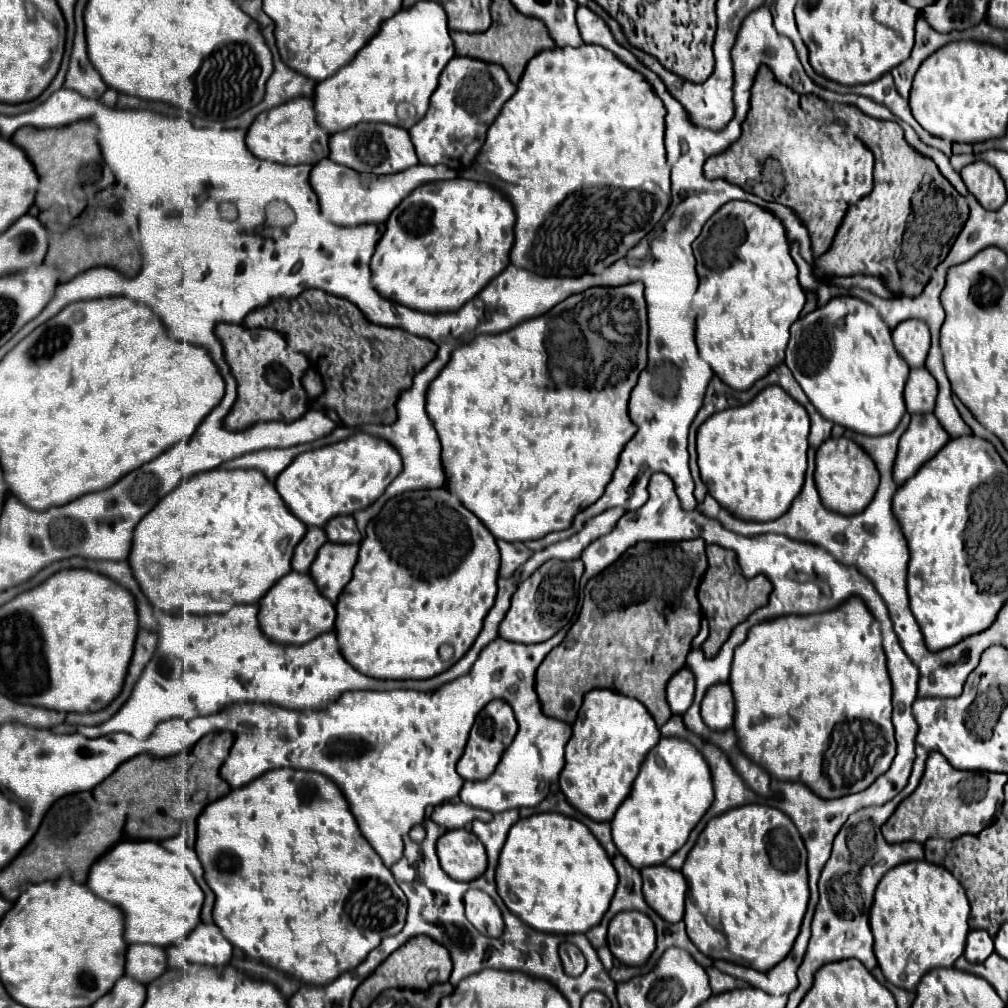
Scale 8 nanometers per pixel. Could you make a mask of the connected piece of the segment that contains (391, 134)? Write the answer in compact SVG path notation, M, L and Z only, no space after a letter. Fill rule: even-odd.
M374 122L358 124L350 130L332 134L328 158L334 160L336 164L348 166L360 174L376 174L376 176L398 174L398 172L404 172L418 164L414 146L404 128L394 128L390 124L374 124Z

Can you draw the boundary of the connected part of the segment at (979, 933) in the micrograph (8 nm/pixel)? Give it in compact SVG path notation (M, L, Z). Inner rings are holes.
M972 930L968 934L966 950L964 950L964 958L968 962L972 962L972 964L984 962L992 952L994 952L994 942L992 942L988 932L984 932L984 930Z

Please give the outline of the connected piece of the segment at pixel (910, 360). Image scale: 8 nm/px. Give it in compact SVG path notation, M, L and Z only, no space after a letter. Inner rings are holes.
M906 320L892 330L892 340L896 352L906 360L910 368L922 368L928 348L930 332L922 320Z

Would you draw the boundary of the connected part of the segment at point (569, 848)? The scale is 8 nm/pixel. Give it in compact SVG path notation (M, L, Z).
M556 812L518 820L500 852L496 886L508 910L534 930L584 934L606 914L618 876L592 832L574 818Z

